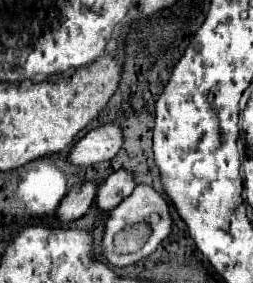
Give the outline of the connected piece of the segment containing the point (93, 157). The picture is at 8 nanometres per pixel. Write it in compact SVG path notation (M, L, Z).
M107 122L87 132L75 148L69 152L69 160L75 166L89 166L113 158L123 146L123 130L115 122Z

